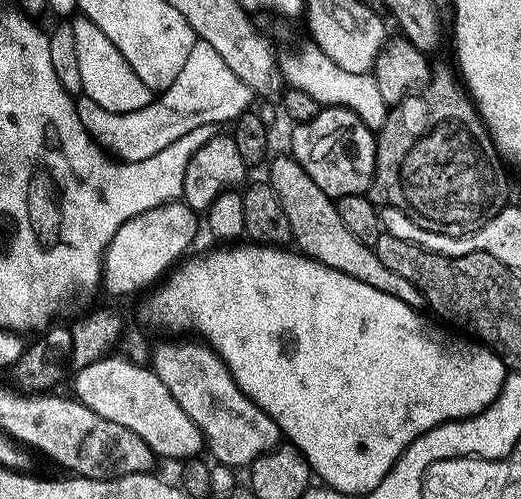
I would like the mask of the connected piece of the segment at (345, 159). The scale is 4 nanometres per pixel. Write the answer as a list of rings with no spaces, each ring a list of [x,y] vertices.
[[[331,106],[317,111],[311,122],[302,122],[290,138],[289,153],[312,176],[314,183],[324,192],[324,196],[358,198],[369,195],[376,176],[376,156],[378,155],[378,136],[370,129],[356,112],[343,106]]]

